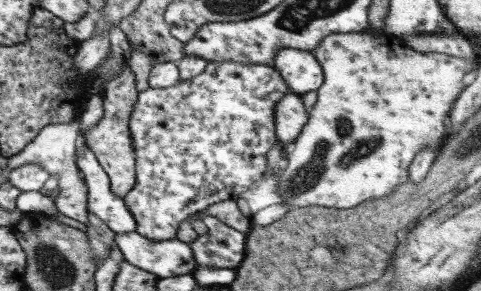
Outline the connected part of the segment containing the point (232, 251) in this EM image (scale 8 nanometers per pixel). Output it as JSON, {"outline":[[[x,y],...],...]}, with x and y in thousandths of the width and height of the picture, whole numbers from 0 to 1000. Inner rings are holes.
{"outline":[[[426,739],[420,759],[432,780],[428,808],[407,808],[395,835],[410,921],[432,911],[457,924],[491,924],[509,880],[507,801],[478,780],[441,739]]]}

